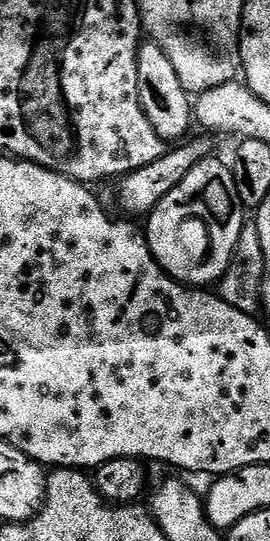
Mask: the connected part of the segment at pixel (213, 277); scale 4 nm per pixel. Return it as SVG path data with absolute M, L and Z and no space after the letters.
M212 155L197 163L197 167L188 171L185 179L181 179L181 183L177 183L177 187L173 187L173 191L169 191L169 195L165 195L165 199L161 199L161 203L157 203L155 210L146 218L145 236L155 260L176 281L192 287L211 287L222 281L225 271L231 265L245 224L245 210L239 204L233 175L227 161L218 161L217 157Z

